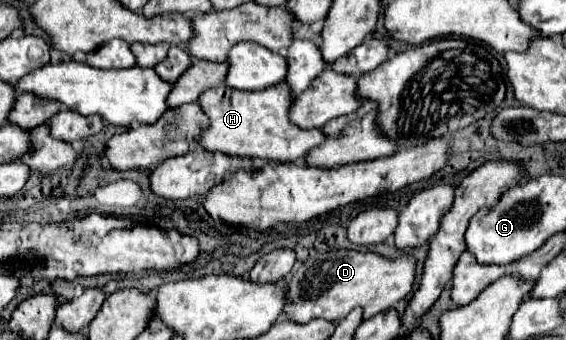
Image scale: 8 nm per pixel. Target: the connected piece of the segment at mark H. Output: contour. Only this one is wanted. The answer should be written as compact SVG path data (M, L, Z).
M279 82L277 86L269 86L257 92L229 90L223 84L213 86L199 96L199 106L209 118L209 126L201 130L195 146L207 152L223 152L239 158L295 162L303 158L311 148L319 146L325 136L317 128L303 130L293 124L287 116L291 104L293 96L287 82Z

